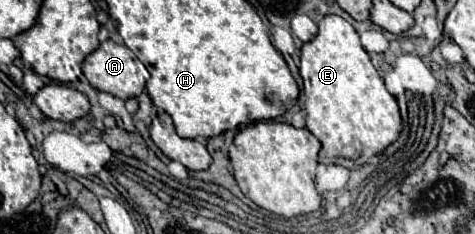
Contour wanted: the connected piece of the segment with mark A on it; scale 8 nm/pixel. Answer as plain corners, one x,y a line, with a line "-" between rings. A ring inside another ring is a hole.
105,40
93,54
89,54
83,62
83,74
95,90
109,92
121,100
137,98
145,88
150,74
144,64
123,44
115,44
113,40

